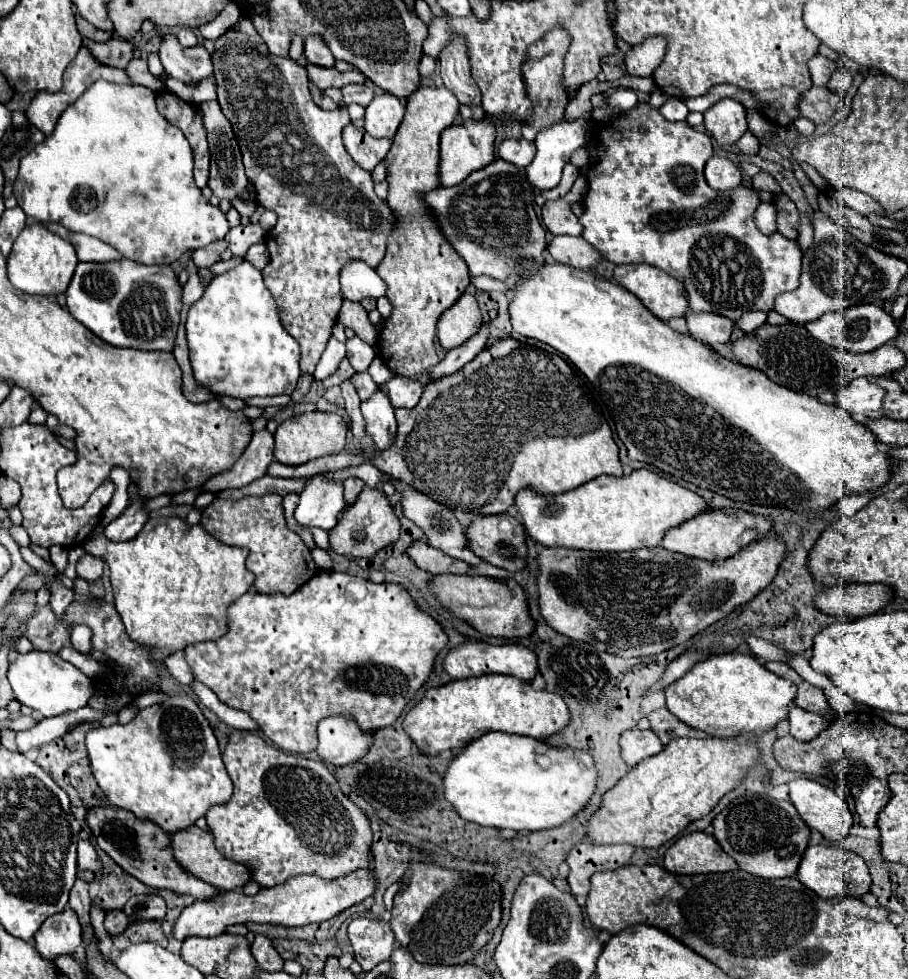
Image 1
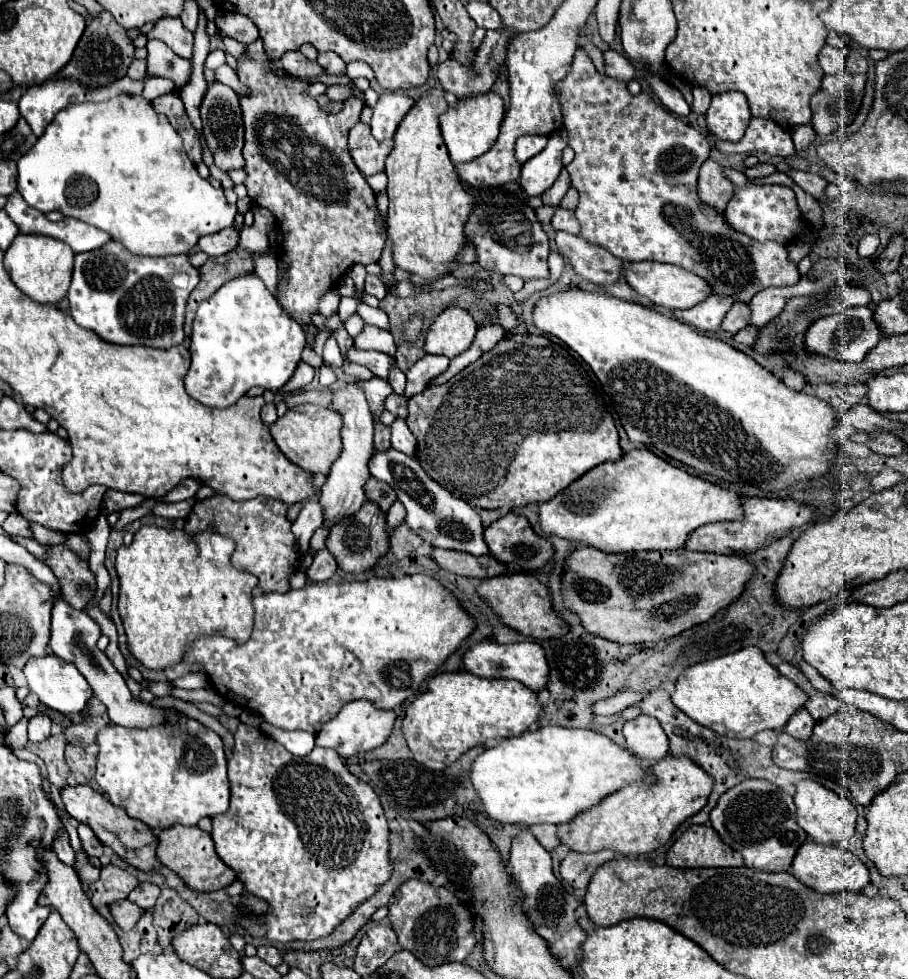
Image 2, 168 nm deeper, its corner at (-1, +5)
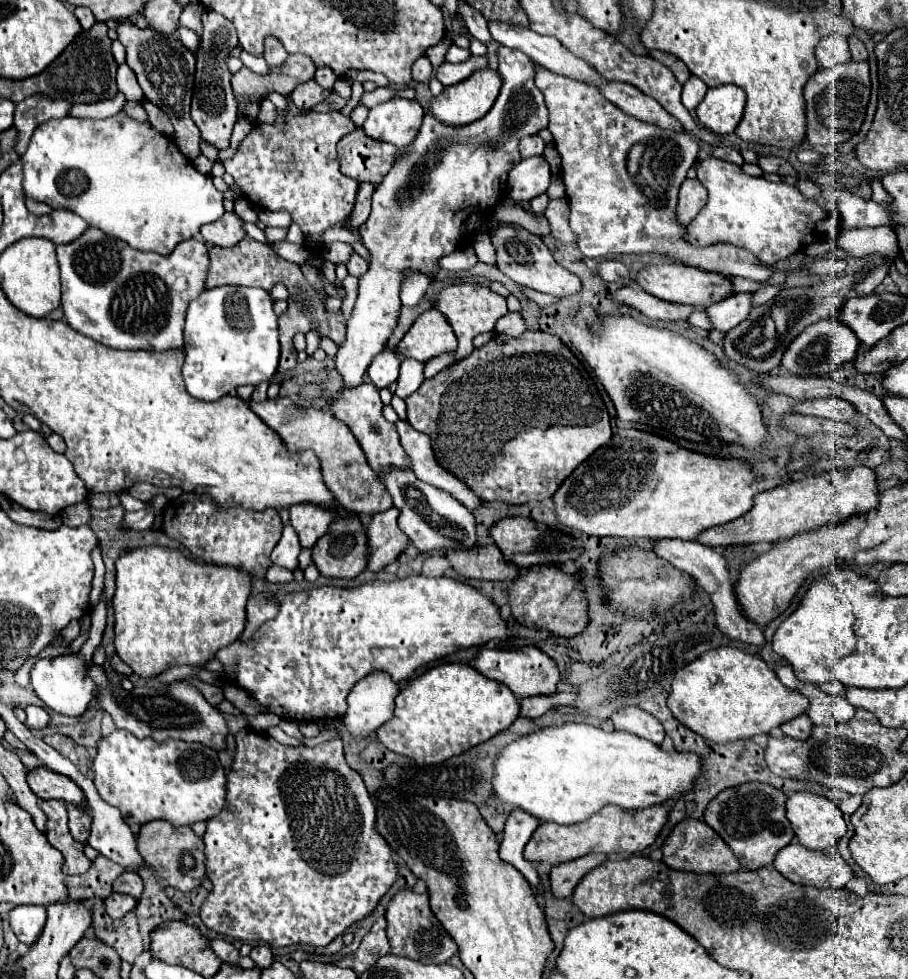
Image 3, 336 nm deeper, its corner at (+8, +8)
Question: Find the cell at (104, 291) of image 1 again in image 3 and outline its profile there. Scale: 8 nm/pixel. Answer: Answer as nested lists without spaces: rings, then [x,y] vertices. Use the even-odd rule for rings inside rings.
[[[89,227],[79,239],[57,247],[57,259],[61,267],[61,307],[67,323],[113,349],[145,349],[165,351],[183,347],[183,323],[187,305],[199,297],[205,283],[209,265],[207,247],[197,239],[179,243],[171,255],[163,257],[157,253],[143,253],[131,249],[127,243],[105,235],[103,231]]]

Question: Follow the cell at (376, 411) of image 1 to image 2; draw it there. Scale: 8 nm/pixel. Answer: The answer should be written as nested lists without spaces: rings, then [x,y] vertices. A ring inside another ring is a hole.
[[[396,418],[390,428],[392,428],[392,448],[414,458],[416,456],[416,436],[410,432],[406,422],[402,418]]]

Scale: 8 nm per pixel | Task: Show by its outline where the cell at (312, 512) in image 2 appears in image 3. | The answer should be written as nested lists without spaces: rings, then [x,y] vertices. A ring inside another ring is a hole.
[[[285,525],[283,535],[271,553],[271,561],[275,565],[281,565],[281,567],[287,567],[293,571],[297,567],[299,551],[301,551],[301,545],[299,545],[299,537],[297,537],[295,529],[291,525]]]

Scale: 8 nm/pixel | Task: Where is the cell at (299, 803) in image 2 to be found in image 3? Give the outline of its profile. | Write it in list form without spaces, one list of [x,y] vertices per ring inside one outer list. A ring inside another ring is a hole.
[[[245,727],[239,733],[235,733],[235,743],[237,743],[237,749],[235,749],[233,765],[227,773],[225,807],[219,815],[215,815],[207,821],[207,831],[203,835],[205,857],[207,857],[207,875],[213,883],[213,891],[209,893],[209,897],[205,899],[205,903],[201,907],[201,919],[215,933],[221,933],[227,937],[237,937],[237,939],[243,939],[249,943],[263,941],[273,947],[285,947],[285,945],[295,945],[295,943],[305,943],[305,945],[315,945],[315,947],[329,945],[351,923],[369,915],[375,909],[377,901],[387,893],[387,889],[397,879],[397,865],[391,857],[391,847],[375,829],[375,807],[369,799],[365,783],[363,783],[361,775],[345,763],[341,737],[319,743],[315,747],[287,747],[287,745],[277,743],[273,737],[269,737],[265,733],[255,733]]]

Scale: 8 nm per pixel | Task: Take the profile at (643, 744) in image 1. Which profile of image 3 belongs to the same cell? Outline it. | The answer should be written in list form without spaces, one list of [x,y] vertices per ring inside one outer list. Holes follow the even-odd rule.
[[[623,707],[619,711],[615,711],[615,715],[611,715],[611,721],[615,725],[615,729],[623,729],[631,735],[643,737],[655,745],[663,743],[663,727],[661,723],[647,711],[639,709],[639,707]]]

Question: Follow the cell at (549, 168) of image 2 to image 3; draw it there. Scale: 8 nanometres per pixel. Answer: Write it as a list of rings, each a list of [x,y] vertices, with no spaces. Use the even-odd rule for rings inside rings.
[[[543,155],[521,159],[511,171],[507,181],[507,195],[517,203],[531,201],[533,197],[547,191],[551,181],[549,163]]]

